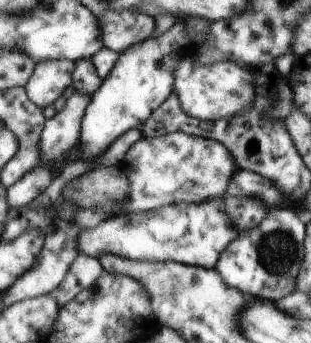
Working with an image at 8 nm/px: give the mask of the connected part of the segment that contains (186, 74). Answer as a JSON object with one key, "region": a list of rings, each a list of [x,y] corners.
{"region":[[[189,53],[181,55],[174,73],[174,92],[184,113],[193,118],[214,122],[234,118],[245,113],[253,105],[255,97],[253,77],[246,69],[234,62],[216,62],[201,66]]]}

